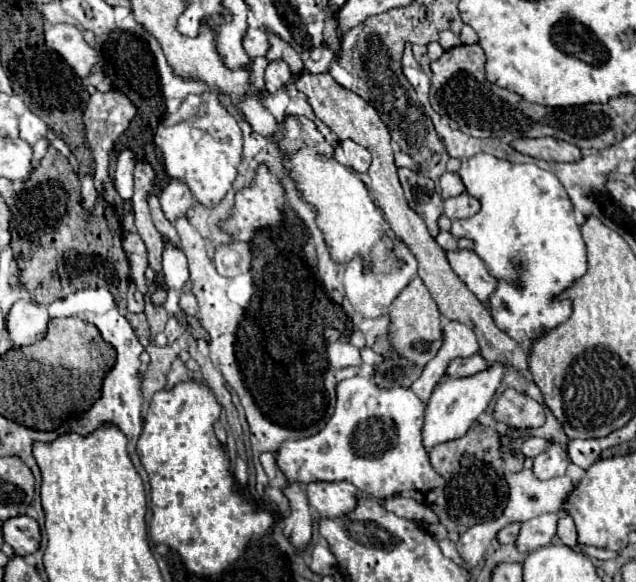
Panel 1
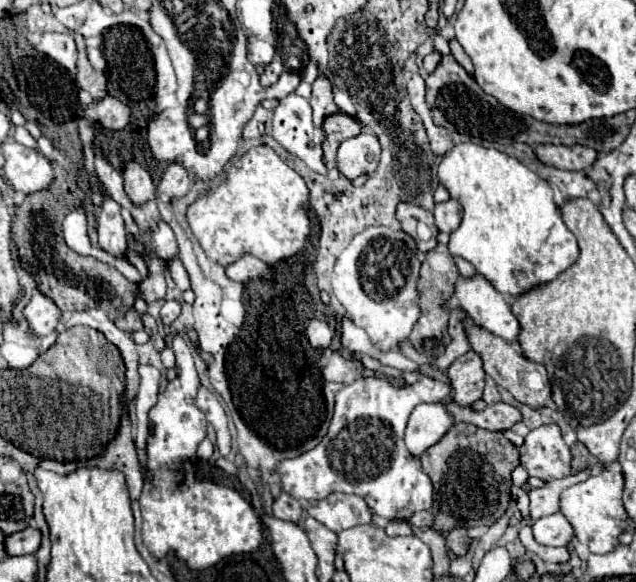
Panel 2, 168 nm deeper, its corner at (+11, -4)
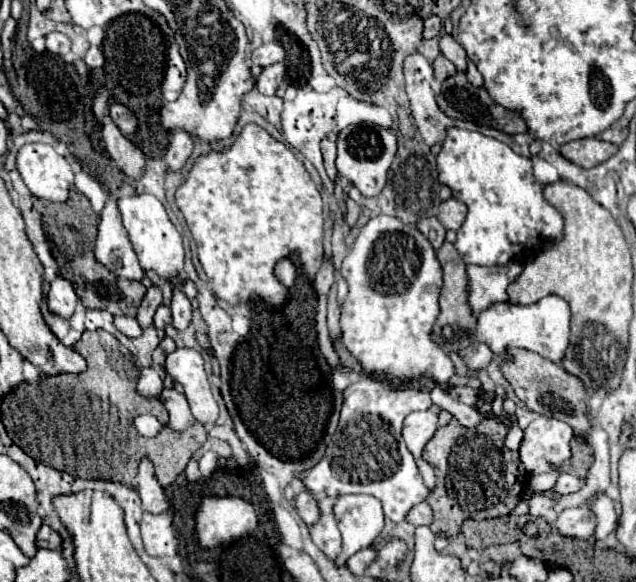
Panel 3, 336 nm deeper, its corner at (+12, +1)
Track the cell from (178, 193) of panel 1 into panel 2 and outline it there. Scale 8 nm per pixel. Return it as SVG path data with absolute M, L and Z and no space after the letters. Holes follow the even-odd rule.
M169 163L169 167L165 169L165 173L161 177L157 191L167 199L183 197L183 195L187 195L191 181L193 181L193 177L189 175L189 171L185 171L185 167L181 167L181 163Z

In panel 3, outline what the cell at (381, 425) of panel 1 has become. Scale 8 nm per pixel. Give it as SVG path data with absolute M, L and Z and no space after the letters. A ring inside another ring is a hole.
M362 374L344 390L340 424L332 442L326 446L322 460L300 474L300 480L310 494L324 492L326 496L340 494L370 494L382 502L384 516L400 522L412 506L424 502L430 494L418 466L408 452L400 434L404 418L414 410L428 410L432 400L426 392L410 386L392 386L370 374Z

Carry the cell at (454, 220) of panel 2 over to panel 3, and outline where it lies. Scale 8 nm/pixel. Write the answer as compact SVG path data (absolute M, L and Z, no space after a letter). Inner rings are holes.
M448 198L438 206L438 220L444 224L446 230L458 230L464 218L466 218L466 206L456 198Z

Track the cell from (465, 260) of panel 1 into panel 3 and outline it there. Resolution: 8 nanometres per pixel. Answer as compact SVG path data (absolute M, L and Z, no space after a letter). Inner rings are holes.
M544 296L542 300L530 306L518 306L510 302L492 304L478 316L476 324L476 342L484 342L496 356L502 358L506 346L516 346L538 352L540 356L552 362L560 362L568 346L568 336L570 336L570 308L562 298L556 296Z

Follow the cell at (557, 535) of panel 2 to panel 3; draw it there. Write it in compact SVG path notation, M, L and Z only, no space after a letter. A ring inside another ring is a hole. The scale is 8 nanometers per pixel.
M568 508L558 514L554 530L562 536L588 540L594 534L596 520L592 518L592 512L588 508Z

